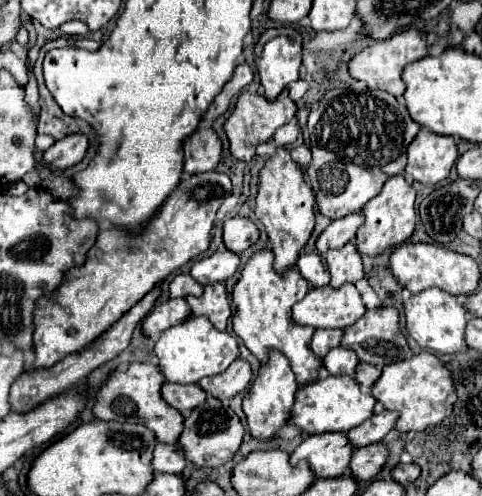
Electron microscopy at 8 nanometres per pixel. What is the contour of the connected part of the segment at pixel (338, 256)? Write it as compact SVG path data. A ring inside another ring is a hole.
M354 242L344 244L338 250L330 250L326 252L326 264L330 270L330 286L338 288L346 282L358 282L360 278L364 278L364 270L362 270L362 258L354 246Z

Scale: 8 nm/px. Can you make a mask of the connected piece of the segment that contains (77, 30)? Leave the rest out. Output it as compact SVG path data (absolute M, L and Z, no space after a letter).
M74 20L74 22L62 24L62 26L60 26L60 32L64 32L66 36L84 36L84 34L88 32L88 28L86 28L86 24Z

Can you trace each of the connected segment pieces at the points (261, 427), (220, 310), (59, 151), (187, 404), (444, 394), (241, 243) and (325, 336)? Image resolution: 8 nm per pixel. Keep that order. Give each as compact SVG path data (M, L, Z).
M272 352L270 362L262 364L256 380L246 390L246 396L242 402L244 414L248 418L248 430L254 440L270 442L272 438L276 438L278 430L288 424L288 420L292 416L292 404L294 404L296 390L298 390L298 384L296 384L294 372L290 370L288 360L280 352Z
M210 284L204 288L204 294L200 298L186 296L186 300L194 316L208 316L218 330L226 330L226 324L232 316L232 308L224 284Z
M68 134L44 152L44 160L52 170L64 170L78 164L88 150L88 138L84 134Z
M166 382L162 386L162 398L172 408L180 410L182 414L188 414L198 404L204 404L206 392L198 384L186 384L186 386L182 386L182 384L170 384L170 382Z
M430 352L414 354L410 360L394 362L382 370L378 384L372 388L372 396L382 402L388 410L398 410L400 418L396 430L424 430L428 426L440 424L454 410L456 402L456 384L450 376L450 370Z
M230 218L224 222L224 244L228 250L240 254L258 240L258 228L250 218Z
M316 330L314 336L312 336L312 352L320 358L326 356L326 352L330 352L332 348L340 346L342 342L342 336L344 336L344 330Z

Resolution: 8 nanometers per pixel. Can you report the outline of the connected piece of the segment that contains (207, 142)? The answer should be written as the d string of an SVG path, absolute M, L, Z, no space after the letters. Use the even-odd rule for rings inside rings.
M198 128L184 140L184 172L200 174L214 170L220 162L222 142L212 128Z

